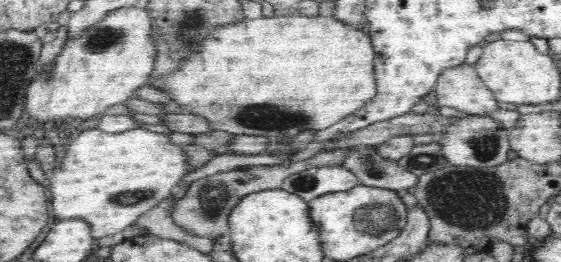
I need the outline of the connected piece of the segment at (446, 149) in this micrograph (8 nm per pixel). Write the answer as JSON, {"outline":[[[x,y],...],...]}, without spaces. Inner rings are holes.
{"outline":[[[468,115],[450,122],[448,130],[437,138],[442,147],[442,155],[456,166],[474,167],[477,169],[492,168],[508,161],[510,152],[509,130],[490,116]]]}

